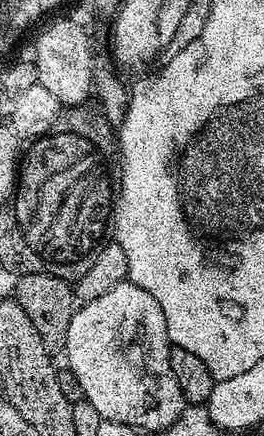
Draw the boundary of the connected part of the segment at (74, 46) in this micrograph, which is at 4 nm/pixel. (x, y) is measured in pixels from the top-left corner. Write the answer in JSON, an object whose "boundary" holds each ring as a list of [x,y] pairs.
{"boundary":[[[64,18],[46,27],[36,42],[34,65],[37,83],[50,91],[60,101],[61,107],[83,106],[89,101],[88,93],[91,95],[94,90],[92,42],[78,23]]]}

